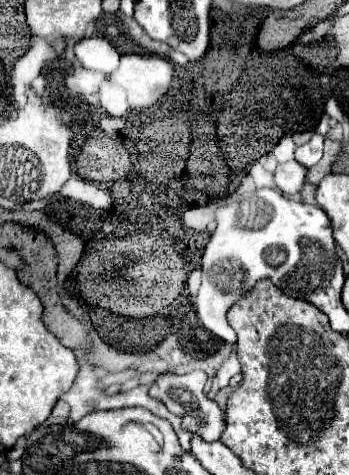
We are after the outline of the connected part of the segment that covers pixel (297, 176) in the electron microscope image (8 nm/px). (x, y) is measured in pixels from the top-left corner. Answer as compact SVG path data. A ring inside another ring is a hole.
M288 161L276 167L276 187L286 193L298 193L306 181L306 167L302 167L296 161Z

